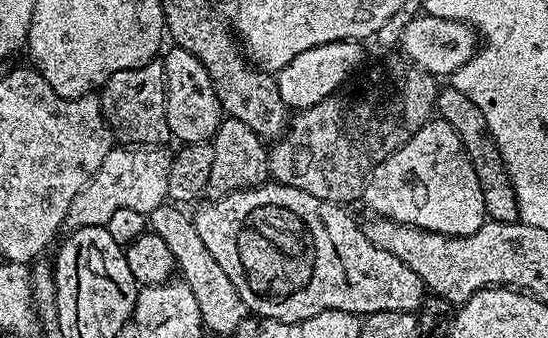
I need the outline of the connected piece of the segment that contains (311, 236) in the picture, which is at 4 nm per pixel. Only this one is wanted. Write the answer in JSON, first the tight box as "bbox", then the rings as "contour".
{"bbox":[193,180,428,322],"contour":[[[273,180],[267,181],[265,186],[237,190],[210,201],[214,202],[193,215],[196,232],[200,232],[200,240],[204,240],[208,252],[212,252],[236,292],[240,292],[240,300],[244,300],[251,315],[277,322],[303,322],[325,310],[359,316],[376,312],[414,314],[422,309],[422,301],[428,297],[420,276],[416,276],[404,260],[396,260],[392,252],[376,248],[376,244],[364,236],[359,219],[354,219],[345,205],[320,200],[300,188],[281,186]]]}

